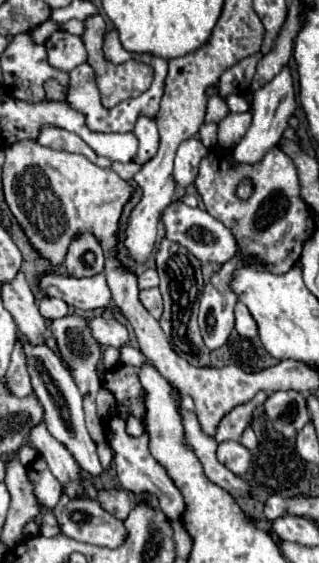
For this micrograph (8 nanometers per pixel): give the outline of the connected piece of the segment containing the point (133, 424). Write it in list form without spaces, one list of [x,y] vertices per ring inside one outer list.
[[[128,413],[128,417],[126,417],[126,433],[130,437],[140,437],[144,433],[142,421],[138,417],[132,417],[132,413]]]

